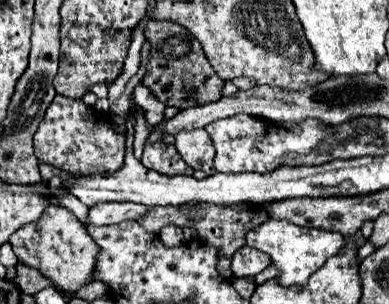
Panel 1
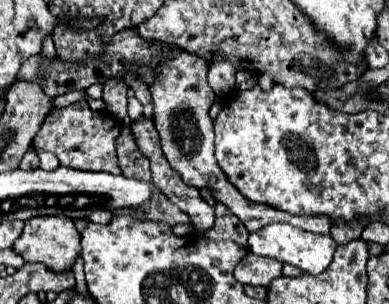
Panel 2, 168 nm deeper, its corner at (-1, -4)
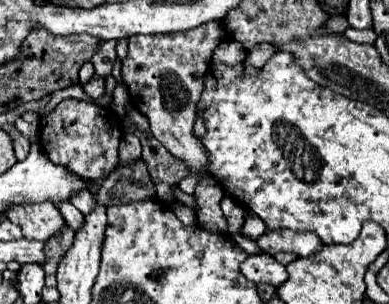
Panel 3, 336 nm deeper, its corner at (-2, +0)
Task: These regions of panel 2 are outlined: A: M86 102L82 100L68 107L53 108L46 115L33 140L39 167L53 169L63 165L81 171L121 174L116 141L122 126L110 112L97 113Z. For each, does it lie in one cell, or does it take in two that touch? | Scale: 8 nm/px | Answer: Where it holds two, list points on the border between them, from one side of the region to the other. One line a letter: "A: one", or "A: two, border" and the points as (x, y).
A: two, border (35, 151), (41, 149), (51, 152), (59, 164)

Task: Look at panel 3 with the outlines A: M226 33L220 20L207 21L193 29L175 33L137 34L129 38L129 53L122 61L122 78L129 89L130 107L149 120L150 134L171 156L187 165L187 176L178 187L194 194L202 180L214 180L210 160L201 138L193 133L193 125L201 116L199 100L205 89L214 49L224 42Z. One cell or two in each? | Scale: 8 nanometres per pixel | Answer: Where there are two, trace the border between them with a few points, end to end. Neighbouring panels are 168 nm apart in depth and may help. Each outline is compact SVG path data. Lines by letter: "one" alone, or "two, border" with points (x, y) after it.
A: one

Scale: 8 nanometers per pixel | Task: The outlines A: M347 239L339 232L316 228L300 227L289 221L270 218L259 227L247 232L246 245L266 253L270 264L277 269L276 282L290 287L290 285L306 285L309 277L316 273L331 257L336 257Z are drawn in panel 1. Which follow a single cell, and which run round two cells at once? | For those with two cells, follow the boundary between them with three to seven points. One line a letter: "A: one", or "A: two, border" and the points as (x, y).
A: one

